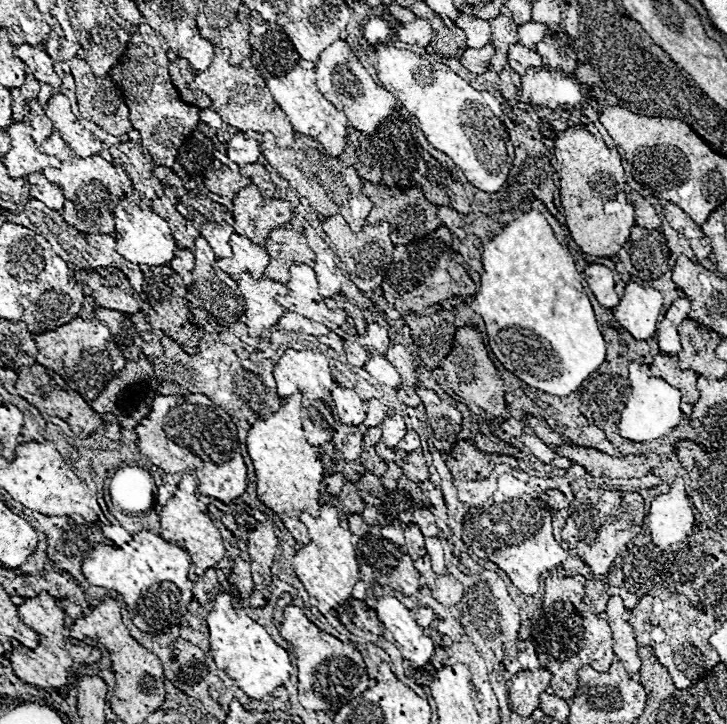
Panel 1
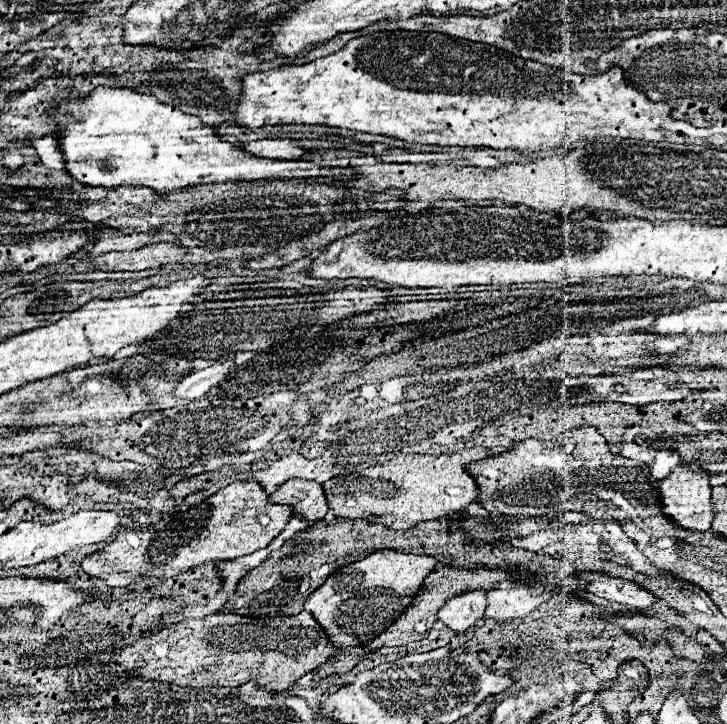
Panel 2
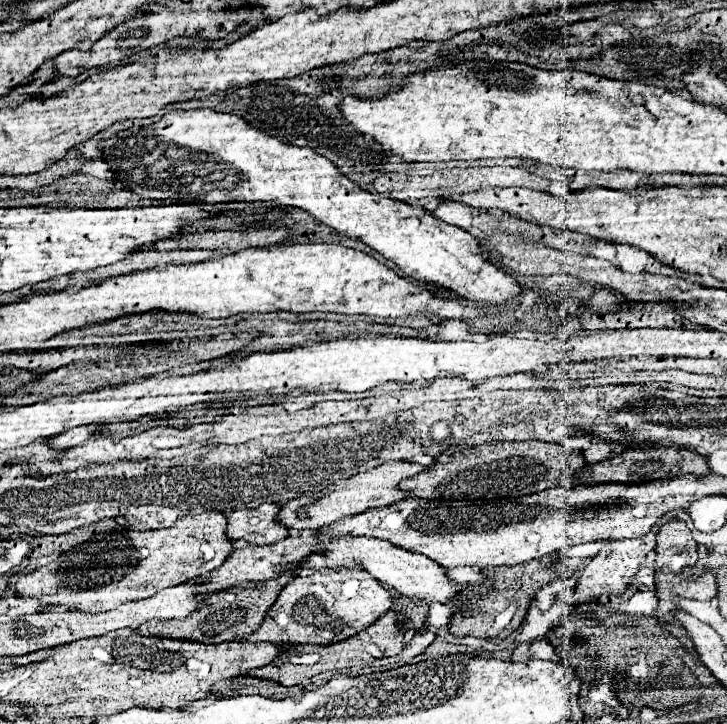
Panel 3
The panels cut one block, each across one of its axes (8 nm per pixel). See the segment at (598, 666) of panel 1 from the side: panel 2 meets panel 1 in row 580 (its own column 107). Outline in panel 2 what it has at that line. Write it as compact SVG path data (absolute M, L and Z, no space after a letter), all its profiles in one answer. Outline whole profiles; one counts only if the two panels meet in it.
M240 480L228 484L198 506L192 506L188 512L158 522L150 530L120 528L114 542L86 556L80 566L88 576L102 578L108 586L118 588L130 586L140 576L172 578L204 562L234 560L266 548L284 530L290 516L292 508L270 504L256 480Z

